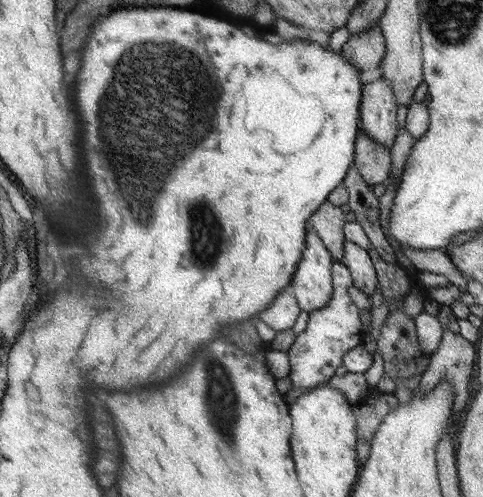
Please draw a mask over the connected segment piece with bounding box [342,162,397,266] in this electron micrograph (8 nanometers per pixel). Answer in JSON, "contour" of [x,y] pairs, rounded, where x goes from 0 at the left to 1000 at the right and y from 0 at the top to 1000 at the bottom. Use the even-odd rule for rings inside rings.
{"contour":[[[735,326],[716,350],[708,370],[723,390],[720,414],[735,427],[737,447],[752,459],[776,503],[799,523],[799,531],[818,535],[822,527],[816,499],[803,489],[787,453],[787,404],[772,388],[772,374],[758,370],[745,354]]]}

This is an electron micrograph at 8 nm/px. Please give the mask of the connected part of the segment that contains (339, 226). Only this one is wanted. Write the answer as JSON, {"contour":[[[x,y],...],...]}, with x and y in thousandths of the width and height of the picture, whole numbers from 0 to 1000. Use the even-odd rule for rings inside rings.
{"contour":[[[675,406],[642,439],[640,457],[648,457],[671,491],[704,527],[712,513],[710,497],[716,485],[710,457],[716,449],[712,427],[683,406]]]}

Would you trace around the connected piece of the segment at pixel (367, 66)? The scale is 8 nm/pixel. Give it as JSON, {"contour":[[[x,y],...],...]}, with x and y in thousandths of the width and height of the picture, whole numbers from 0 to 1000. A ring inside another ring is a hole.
{"contour":[[[787,50],[725,72],[706,101],[710,111],[745,143],[754,167],[791,151],[789,129],[799,109],[795,70]]]}

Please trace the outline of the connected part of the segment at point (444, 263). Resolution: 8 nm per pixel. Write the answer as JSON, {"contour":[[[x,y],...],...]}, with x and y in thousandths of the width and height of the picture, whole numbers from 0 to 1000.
{"contour":[[[830,499],[830,505],[859,533],[863,543],[882,543],[899,551],[915,551],[930,571],[950,577],[957,590],[967,588],[967,565],[942,539],[919,503],[857,503]]]}

